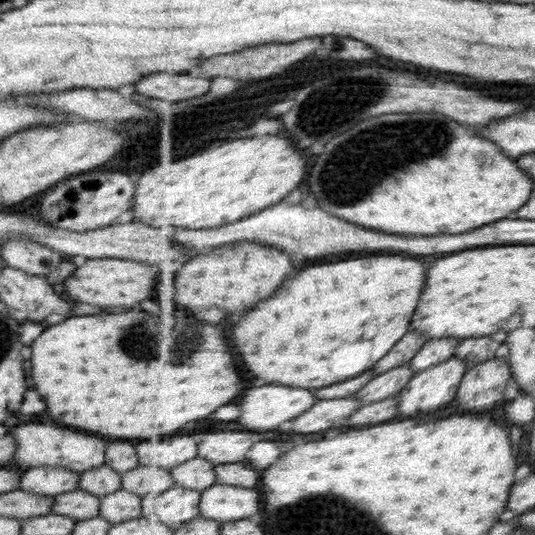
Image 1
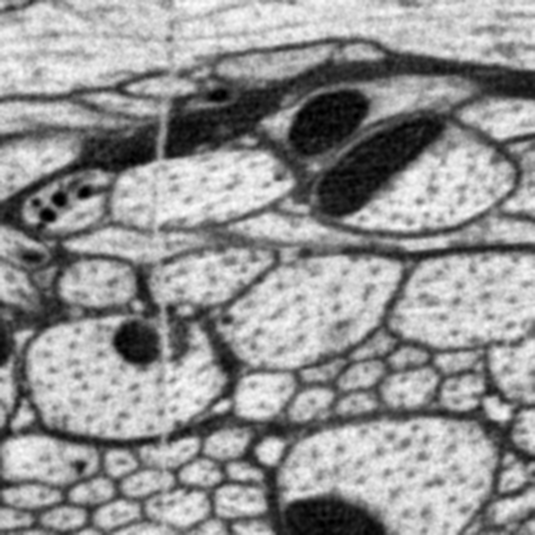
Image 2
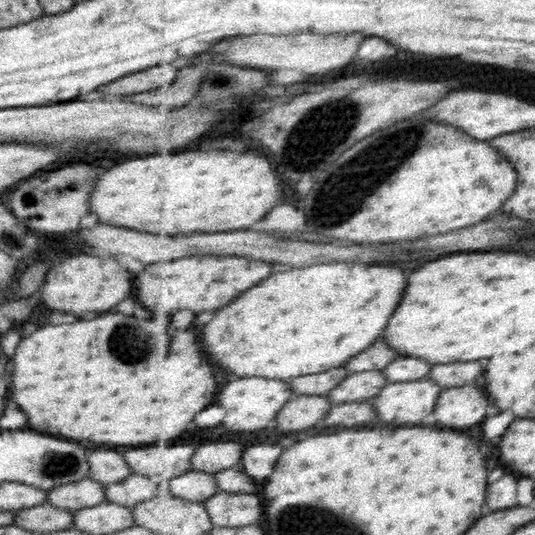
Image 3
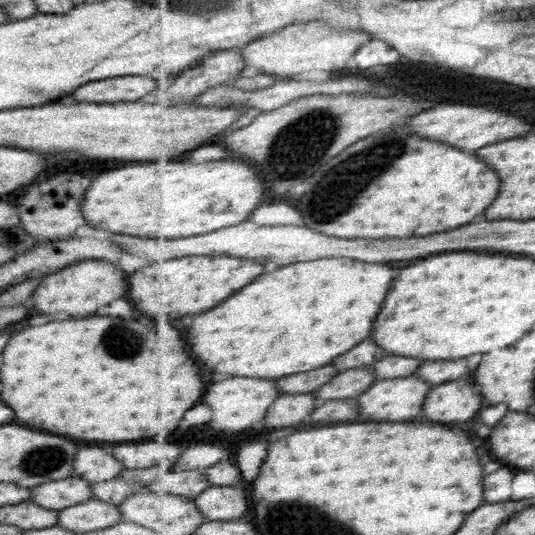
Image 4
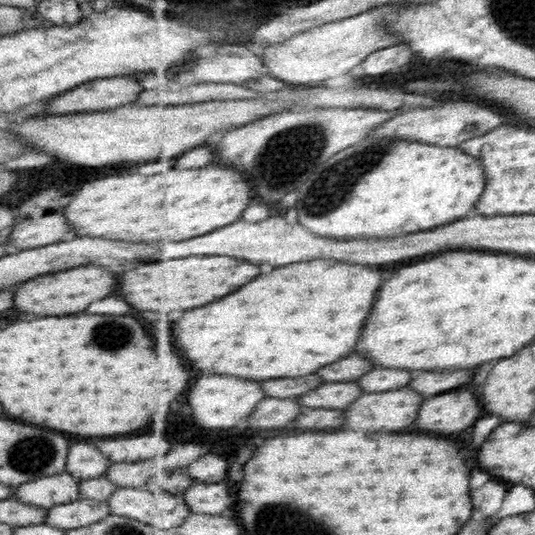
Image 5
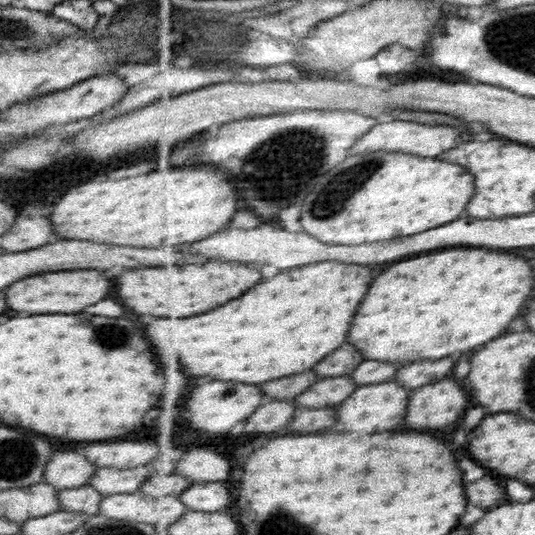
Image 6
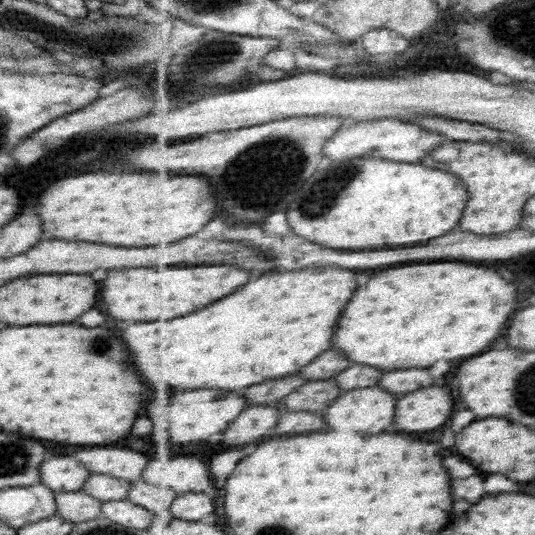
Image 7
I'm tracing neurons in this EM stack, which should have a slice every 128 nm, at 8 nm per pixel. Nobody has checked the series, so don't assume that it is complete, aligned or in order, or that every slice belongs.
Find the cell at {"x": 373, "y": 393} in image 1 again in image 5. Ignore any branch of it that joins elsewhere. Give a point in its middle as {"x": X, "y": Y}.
{"x": 334, "y": 397}

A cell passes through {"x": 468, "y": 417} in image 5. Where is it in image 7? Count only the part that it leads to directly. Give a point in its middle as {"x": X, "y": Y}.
{"x": 429, "y": 409}

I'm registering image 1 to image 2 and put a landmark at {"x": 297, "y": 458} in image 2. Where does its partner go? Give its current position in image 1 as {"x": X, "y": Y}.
{"x": 281, "y": 463}

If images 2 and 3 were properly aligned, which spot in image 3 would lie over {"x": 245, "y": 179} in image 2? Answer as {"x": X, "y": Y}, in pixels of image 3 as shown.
{"x": 251, "y": 182}

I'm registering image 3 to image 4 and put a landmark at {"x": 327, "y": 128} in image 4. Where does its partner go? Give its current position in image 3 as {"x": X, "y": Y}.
{"x": 333, "y": 129}

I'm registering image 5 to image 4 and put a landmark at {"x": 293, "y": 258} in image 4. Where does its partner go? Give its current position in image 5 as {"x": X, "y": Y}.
{"x": 291, "y": 257}

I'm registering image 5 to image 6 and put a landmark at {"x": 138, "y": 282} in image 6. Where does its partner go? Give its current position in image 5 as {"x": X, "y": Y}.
{"x": 131, "y": 280}

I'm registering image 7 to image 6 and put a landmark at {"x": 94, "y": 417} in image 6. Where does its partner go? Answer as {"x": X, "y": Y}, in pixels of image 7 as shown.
{"x": 96, "y": 423}

